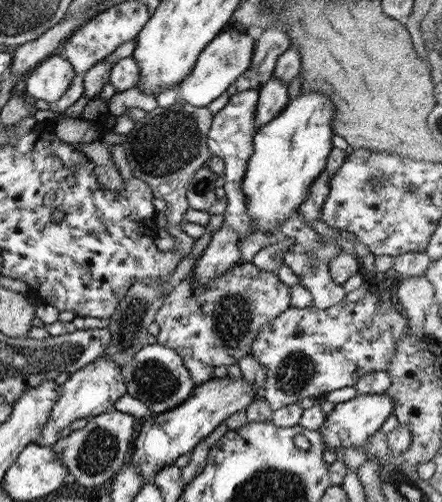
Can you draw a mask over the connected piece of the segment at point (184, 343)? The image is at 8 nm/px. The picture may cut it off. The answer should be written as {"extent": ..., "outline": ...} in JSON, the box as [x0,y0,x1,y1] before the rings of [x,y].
{"extent":[153,263,290,386],"outline":[[[250,263],[235,266],[204,284],[194,280],[193,275],[189,274],[186,280],[181,280],[166,295],[153,318],[153,322],[159,326],[159,331],[155,335],[156,342],[176,351],[190,373],[191,384],[195,383],[197,386],[213,378],[213,368],[233,365],[247,355],[263,324],[271,322],[275,316],[279,316],[279,312],[290,308],[289,300],[290,288],[280,282],[275,273],[263,272]]]}

